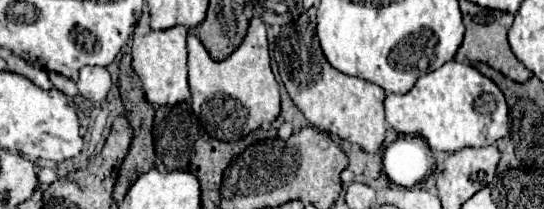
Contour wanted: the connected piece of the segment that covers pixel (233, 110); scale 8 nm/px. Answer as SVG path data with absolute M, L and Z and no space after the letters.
M258 16L250 20L242 44L224 60L214 60L210 52L204 48L204 44L194 34L188 34L188 82L192 90L192 110L212 138L224 142L244 138L248 132L260 128L262 122L272 122L280 114L280 94L278 94L278 82L274 80L274 74L270 70L266 26Z

